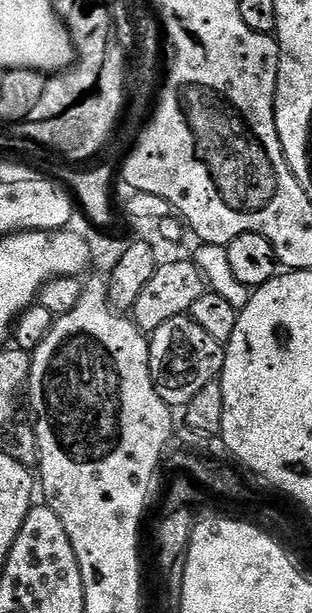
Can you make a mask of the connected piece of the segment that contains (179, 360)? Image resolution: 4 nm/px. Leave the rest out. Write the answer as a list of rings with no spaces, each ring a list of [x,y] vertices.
[[[191,315],[175,316],[170,318],[170,322],[162,322],[158,330],[151,332],[148,342],[150,374],[162,402],[166,402],[169,406],[188,405],[200,390],[216,382],[224,370],[224,350],[225,345],[214,342],[214,338],[210,338],[210,334],[206,334],[206,330],[202,330],[202,326],[198,326],[198,322],[194,322]]]

